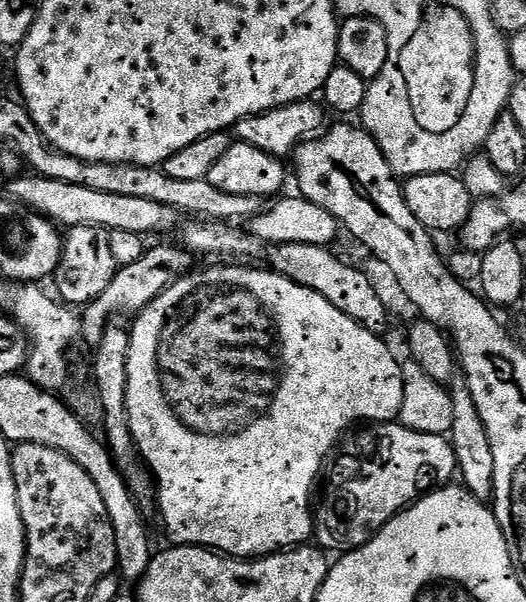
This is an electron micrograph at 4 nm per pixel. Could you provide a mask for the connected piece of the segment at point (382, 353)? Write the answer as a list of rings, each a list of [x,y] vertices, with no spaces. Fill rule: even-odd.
[[[253,265],[221,266],[225,267],[209,267],[206,271],[197,269],[185,275],[179,282],[171,284],[162,295],[155,297],[155,301],[151,301],[151,305],[144,307],[132,320],[129,337],[131,349],[127,361],[127,417],[140,458],[155,480],[155,503],[161,506],[161,519],[169,534],[168,542],[178,547],[204,547],[226,557],[252,561],[310,542],[313,535],[311,500],[315,495],[315,484],[331,452],[350,430],[348,427],[352,423],[369,419],[365,421],[376,425],[400,416],[403,373],[402,364],[397,363],[396,357],[389,352],[388,345],[381,340],[382,336],[363,329],[354,319],[347,317],[347,313],[339,313],[339,309],[335,309],[327,297],[319,297],[319,293],[306,287],[297,287],[297,319],[291,319],[289,295],[293,284],[287,277],[268,269],[256,271]],[[235,295],[249,297],[265,321],[265,325],[249,331],[249,341],[243,341],[241,349],[249,349],[253,343],[259,343],[265,337],[267,317],[283,319],[286,371],[279,381],[281,391],[274,395],[272,392],[271,395],[273,415],[257,417],[262,419],[255,420],[249,431],[242,433],[241,439],[219,439],[217,432],[207,431],[203,425],[187,423],[177,405],[173,407],[173,401],[167,399],[163,387],[163,383],[167,383],[167,373],[163,373],[161,345],[165,347],[167,341],[167,349],[173,349],[175,339],[171,339],[171,335],[177,331],[179,323],[195,313],[195,303],[205,309],[219,299]],[[179,415],[183,417],[183,428],[175,425]]]

